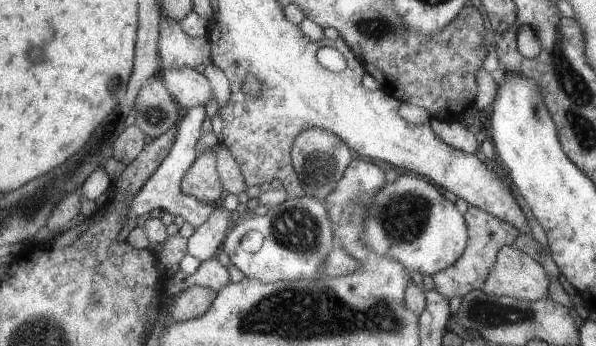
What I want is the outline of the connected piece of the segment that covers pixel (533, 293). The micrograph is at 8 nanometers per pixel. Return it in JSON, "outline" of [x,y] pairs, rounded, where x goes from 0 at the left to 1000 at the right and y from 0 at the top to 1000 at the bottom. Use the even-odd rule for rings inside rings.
{"outline":[[[846,708],[837,717],[834,746],[827,757],[819,803],[810,815],[807,835],[820,853],[834,858],[859,858],[874,870],[904,870],[921,855],[919,789],[903,754],[896,757],[893,743],[869,720],[864,708]]]}

